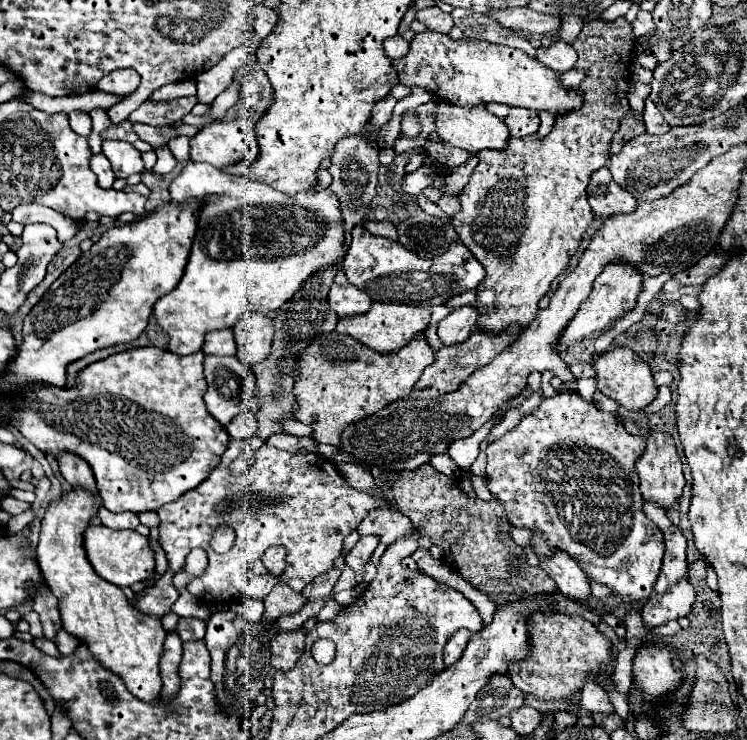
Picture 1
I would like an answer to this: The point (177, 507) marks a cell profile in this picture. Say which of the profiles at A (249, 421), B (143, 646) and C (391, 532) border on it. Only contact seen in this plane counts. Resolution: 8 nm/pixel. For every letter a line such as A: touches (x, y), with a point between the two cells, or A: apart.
A: touches (237, 439)
B: touches (142, 611)
C: touches (369, 512)

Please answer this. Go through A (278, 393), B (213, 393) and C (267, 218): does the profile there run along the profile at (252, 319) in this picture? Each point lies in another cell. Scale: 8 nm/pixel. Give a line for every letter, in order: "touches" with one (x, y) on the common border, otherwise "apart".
A: touches (270, 345)
B: touches (242, 361)
C: touches (246, 313)

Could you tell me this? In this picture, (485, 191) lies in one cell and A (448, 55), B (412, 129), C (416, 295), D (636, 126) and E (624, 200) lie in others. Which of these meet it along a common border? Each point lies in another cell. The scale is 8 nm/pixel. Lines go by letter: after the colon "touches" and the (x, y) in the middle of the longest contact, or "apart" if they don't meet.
A: touches (576, 107)
B: apart
C: touches (477, 260)
D: touches (616, 131)
E: touches (587, 186)

